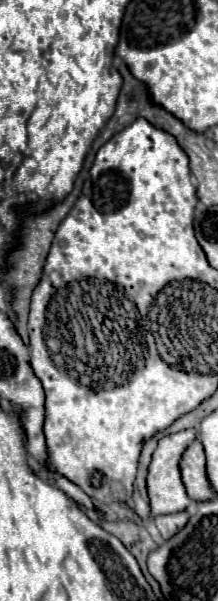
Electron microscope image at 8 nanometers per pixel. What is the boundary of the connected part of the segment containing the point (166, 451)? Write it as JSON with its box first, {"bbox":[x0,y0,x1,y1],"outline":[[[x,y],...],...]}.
{"bbox":[146,429,196,517],"outline":[[[186,429],[168,437],[162,437],[158,441],[158,447],[152,455],[152,463],[148,467],[148,477],[146,477],[146,487],[148,487],[148,497],[150,497],[150,515],[158,517],[158,515],[170,515],[170,513],[180,513],[190,505],[190,497],[186,495],[186,489],[182,485],[180,479],[180,457],[184,453],[184,449],[194,441],[196,431],[194,429]]]}

